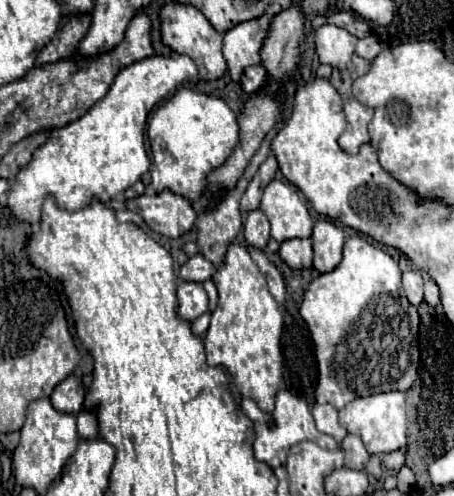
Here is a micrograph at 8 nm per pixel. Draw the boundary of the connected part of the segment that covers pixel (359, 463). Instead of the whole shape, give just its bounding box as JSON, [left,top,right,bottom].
[341,435,369,469]

